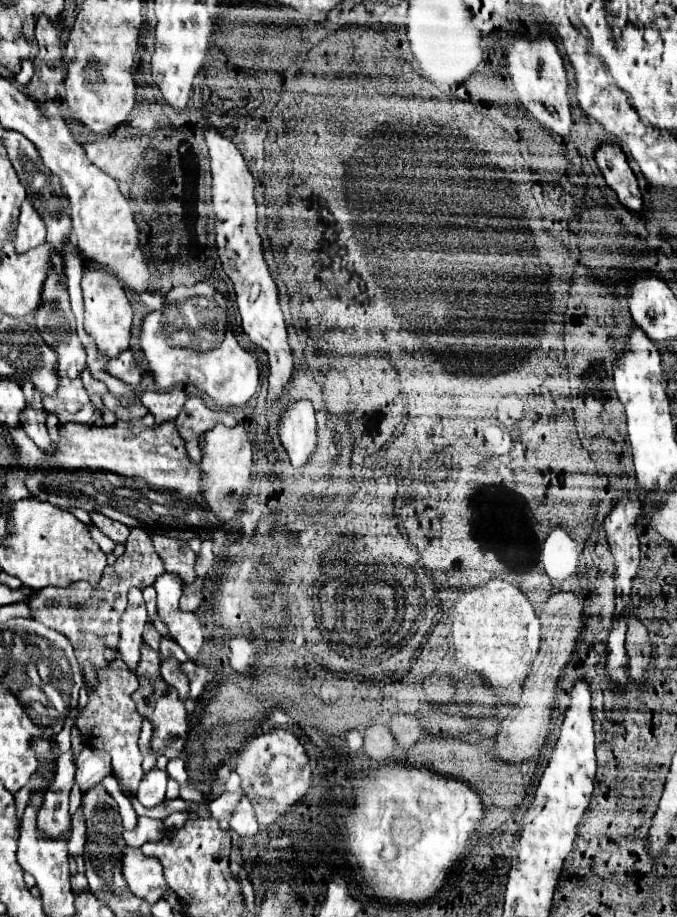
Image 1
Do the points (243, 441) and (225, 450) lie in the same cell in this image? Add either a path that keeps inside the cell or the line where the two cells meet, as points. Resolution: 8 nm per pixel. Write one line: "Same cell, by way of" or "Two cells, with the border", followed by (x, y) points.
Same cell, by way of (234, 444)

